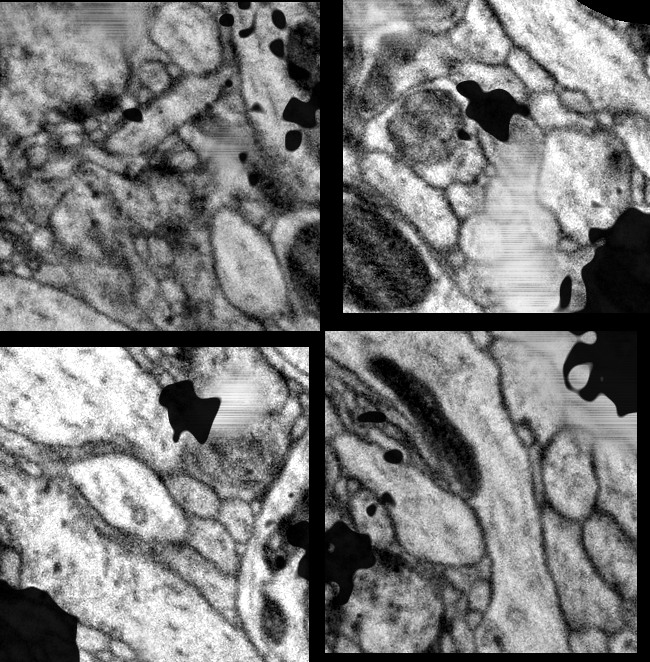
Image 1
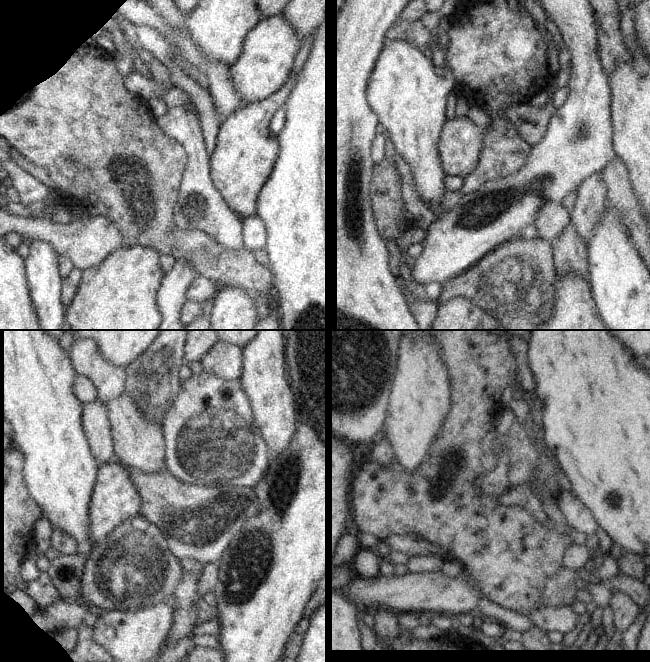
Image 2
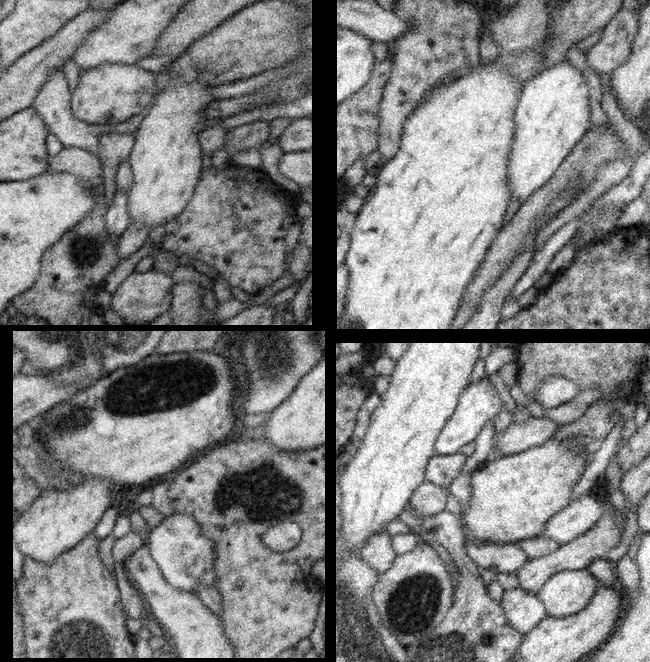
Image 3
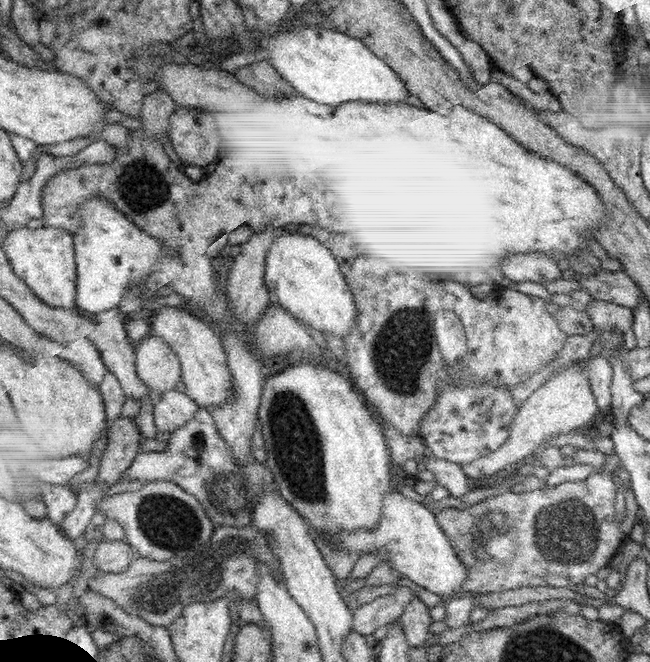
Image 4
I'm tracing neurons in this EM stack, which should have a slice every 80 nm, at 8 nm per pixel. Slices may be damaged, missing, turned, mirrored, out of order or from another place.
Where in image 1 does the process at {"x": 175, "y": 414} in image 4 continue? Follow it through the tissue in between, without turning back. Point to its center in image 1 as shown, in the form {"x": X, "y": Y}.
{"x": 465, "y": 199}

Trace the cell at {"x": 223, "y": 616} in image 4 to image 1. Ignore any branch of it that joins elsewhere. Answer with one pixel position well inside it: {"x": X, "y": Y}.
{"x": 479, "y": 32}

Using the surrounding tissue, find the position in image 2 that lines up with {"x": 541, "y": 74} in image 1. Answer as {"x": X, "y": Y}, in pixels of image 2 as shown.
{"x": 91, "y": 428}

